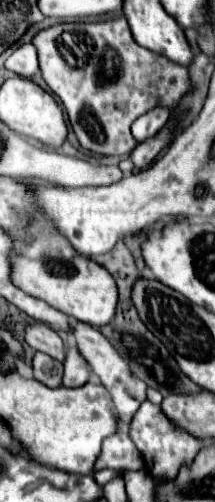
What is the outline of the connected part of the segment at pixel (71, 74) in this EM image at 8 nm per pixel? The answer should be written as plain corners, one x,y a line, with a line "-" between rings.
116,16
104,22
62,22
46,30
40,30
32,38
32,44
38,50
44,82
56,96
60,96
82,148
92,154
130,154
134,150
134,136
130,134
132,122
156,106
174,108
192,88
188,68
136,44
124,16

